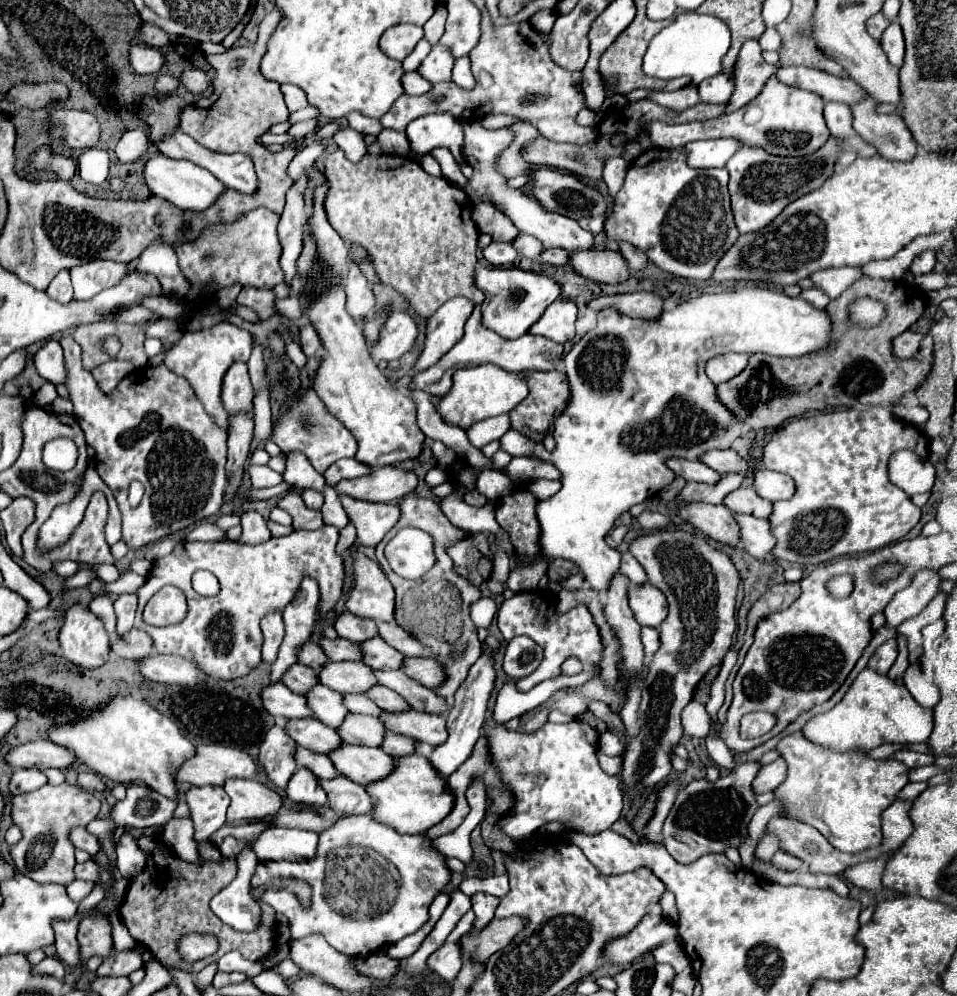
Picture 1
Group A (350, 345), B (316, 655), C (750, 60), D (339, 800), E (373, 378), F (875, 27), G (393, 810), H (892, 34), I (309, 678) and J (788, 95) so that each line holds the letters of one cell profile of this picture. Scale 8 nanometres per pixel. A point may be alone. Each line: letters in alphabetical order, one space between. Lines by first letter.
A E
B
C
D
F
G
H
I
J

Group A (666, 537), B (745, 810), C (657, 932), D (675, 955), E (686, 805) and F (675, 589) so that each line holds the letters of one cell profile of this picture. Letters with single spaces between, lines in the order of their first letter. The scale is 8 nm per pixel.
A F
B E
C
D

